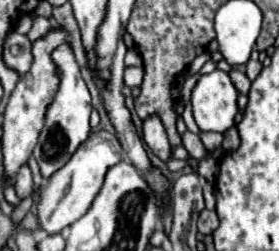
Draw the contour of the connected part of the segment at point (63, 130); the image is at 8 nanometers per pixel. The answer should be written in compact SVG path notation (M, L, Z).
M61 45L57 51L53 51L53 61L61 71L61 83L59 83L59 91L57 91L53 103L47 109L45 127L39 135L39 141L33 151L37 165L41 169L41 175L45 179L49 179L55 171L59 171L59 167L63 167L63 163L67 163L67 159L71 159L71 155L77 151L77 147L91 133L91 127L89 127L91 95L89 95L89 89L87 89L81 73L79 73L79 65L75 63L73 49L69 45Z

